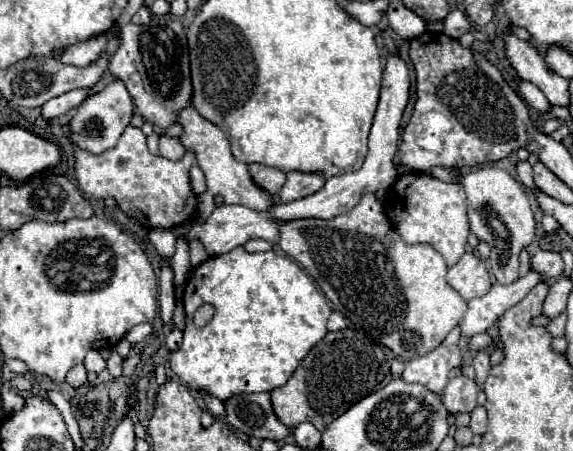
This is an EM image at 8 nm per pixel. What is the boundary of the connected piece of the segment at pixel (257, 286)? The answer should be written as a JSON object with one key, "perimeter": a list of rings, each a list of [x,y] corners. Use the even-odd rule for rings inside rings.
{"perimeter":[[[243,246],[231,250],[229,256],[211,256],[207,262],[195,266],[185,282],[183,304],[187,326],[183,330],[181,348],[169,352],[169,366],[183,382],[187,382],[189,388],[207,392],[219,400],[247,392],[271,392],[283,386],[307,352],[325,338],[325,326],[331,314],[325,296],[315,288],[311,278],[295,260],[283,258],[277,252],[249,254]],[[201,304],[211,304],[215,314],[205,328],[195,328],[191,318]]]}

